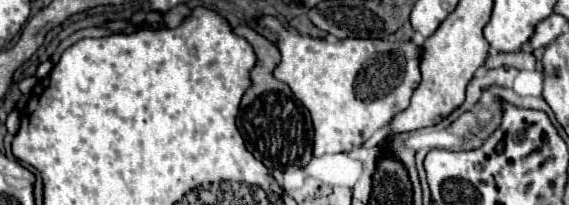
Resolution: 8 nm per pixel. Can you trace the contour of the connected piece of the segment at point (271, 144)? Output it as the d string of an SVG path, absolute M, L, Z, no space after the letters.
M238 25L234 27L234 33L244 37L254 53L256 53L256 65L250 71L250 89L244 93L240 103L240 115L238 115L238 131L246 143L246 149L260 159L270 171L288 171L288 169L300 169L308 165L312 159L312 141L314 141L314 129L308 117L308 111L302 107L302 103L296 101L290 87L278 79L274 79L272 71L280 63L280 51L276 45L272 45L266 37L258 35L254 29Z

